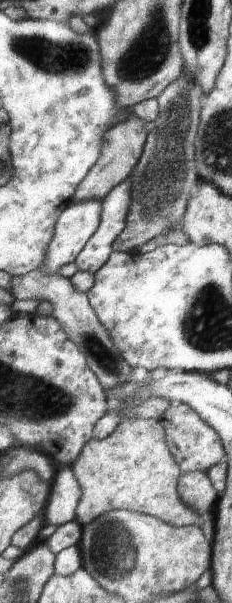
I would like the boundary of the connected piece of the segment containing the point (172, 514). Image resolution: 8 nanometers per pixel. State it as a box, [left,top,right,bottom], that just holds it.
[70,419,214,527]

